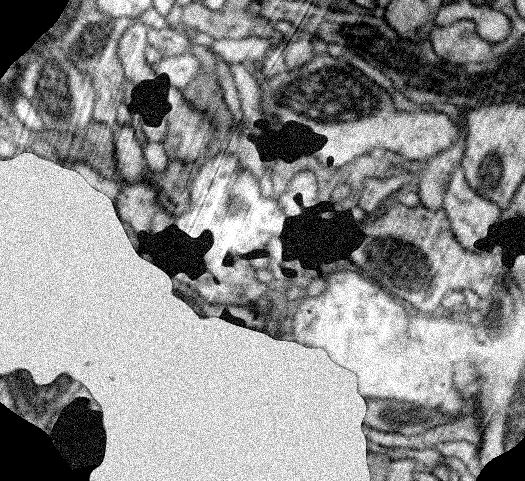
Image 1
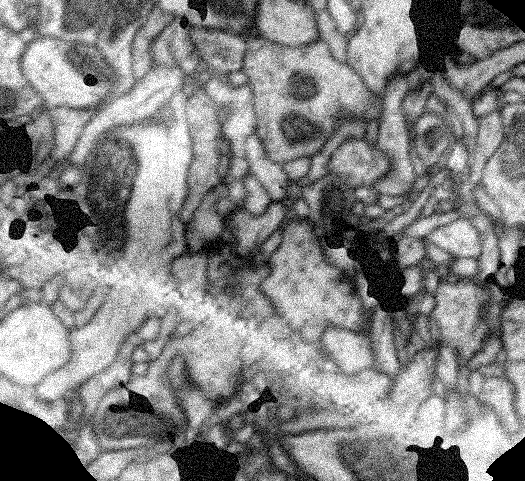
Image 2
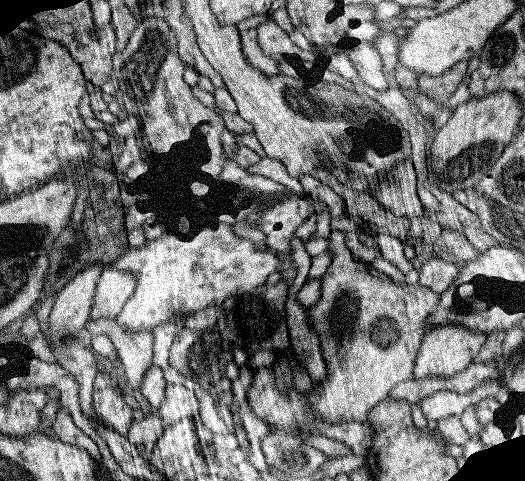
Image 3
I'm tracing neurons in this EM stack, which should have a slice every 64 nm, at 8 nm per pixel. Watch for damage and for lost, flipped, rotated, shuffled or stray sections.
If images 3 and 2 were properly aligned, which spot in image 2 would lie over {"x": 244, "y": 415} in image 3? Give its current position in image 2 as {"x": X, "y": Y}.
{"x": 403, "y": 191}

